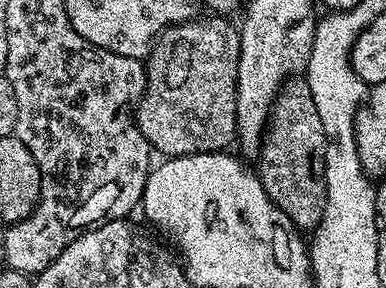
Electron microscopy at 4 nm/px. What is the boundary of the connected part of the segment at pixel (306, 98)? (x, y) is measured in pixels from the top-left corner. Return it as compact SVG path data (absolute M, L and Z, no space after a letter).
M288 79L271 105L270 120L257 156L257 175L269 198L300 230L314 230L327 206L325 154L327 135L306 79Z

